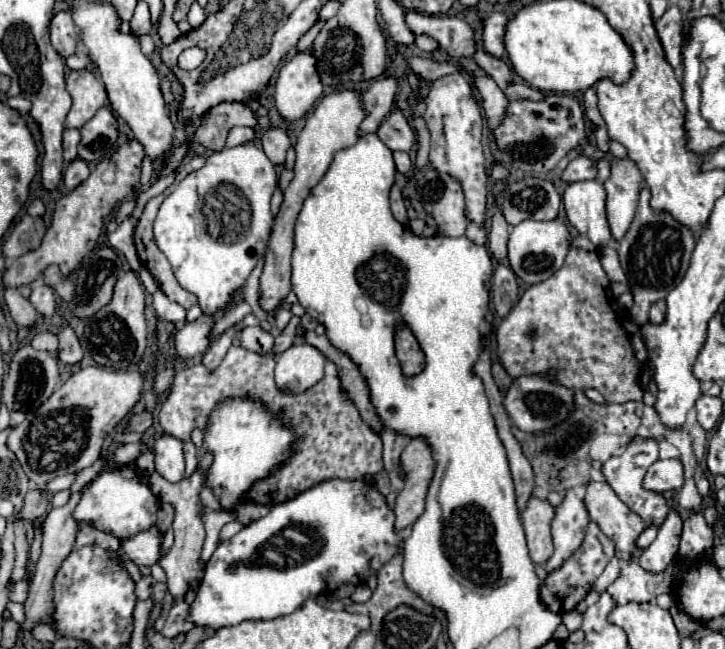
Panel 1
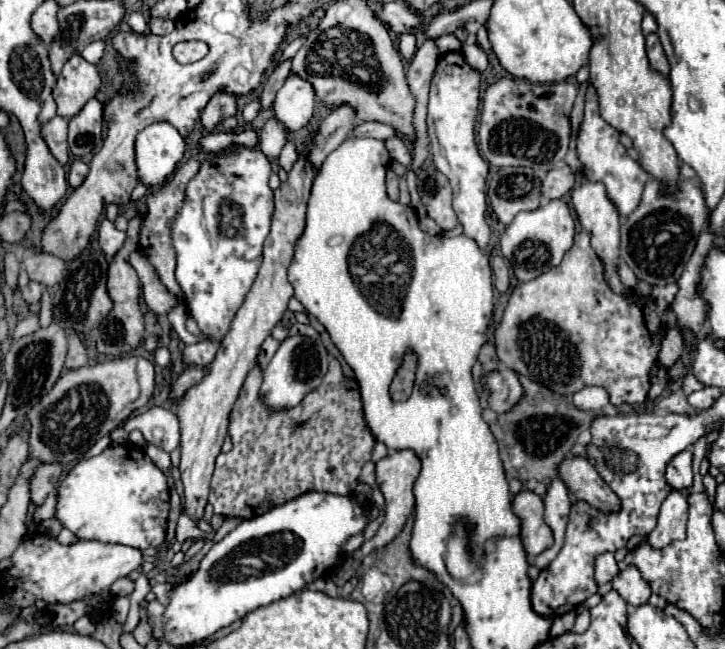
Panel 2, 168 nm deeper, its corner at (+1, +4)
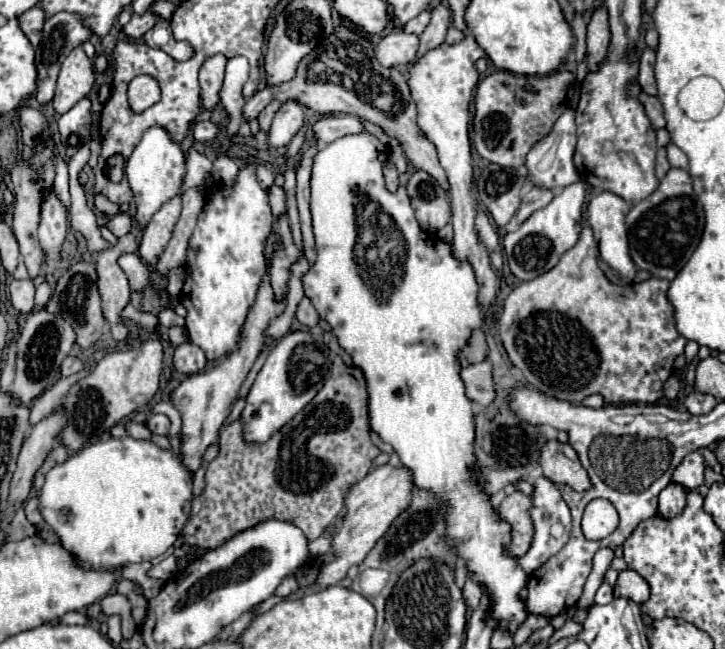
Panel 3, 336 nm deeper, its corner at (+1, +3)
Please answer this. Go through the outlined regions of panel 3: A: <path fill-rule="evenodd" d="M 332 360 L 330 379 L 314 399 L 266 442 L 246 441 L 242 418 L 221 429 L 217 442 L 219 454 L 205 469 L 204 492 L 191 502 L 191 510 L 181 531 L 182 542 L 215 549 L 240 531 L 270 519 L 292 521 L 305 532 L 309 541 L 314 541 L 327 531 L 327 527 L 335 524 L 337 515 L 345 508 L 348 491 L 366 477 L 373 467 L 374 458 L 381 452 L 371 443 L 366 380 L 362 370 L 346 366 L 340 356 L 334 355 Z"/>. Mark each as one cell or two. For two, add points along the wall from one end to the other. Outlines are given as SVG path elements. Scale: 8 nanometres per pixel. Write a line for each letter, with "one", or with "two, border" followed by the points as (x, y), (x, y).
A: one

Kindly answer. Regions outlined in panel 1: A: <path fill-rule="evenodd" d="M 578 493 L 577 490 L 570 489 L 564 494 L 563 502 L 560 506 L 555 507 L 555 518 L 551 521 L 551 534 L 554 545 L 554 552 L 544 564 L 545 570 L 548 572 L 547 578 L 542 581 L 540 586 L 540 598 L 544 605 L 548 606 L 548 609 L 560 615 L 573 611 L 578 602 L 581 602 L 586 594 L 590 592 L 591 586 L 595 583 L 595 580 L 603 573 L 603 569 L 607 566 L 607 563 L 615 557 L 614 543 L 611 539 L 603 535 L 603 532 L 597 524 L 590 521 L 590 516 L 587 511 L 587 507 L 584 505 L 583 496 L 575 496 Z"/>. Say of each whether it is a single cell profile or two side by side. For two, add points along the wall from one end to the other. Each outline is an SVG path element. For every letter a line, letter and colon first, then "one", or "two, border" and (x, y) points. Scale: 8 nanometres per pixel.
A: two, border (590, 521), (586, 525), (582, 542), (578, 548), (558, 567), (548, 573)

